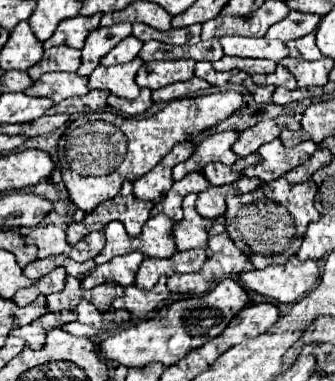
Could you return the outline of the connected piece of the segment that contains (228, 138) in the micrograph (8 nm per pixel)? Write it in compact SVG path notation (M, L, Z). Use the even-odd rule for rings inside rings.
M220 132L220 134L212 134L208 138L204 138L198 146L196 152L190 160L178 164L172 172L174 172L174 180L182 180L186 174L190 172L202 172L206 164L210 162L222 162L232 166L238 156L232 152L232 144L238 140L238 132Z

